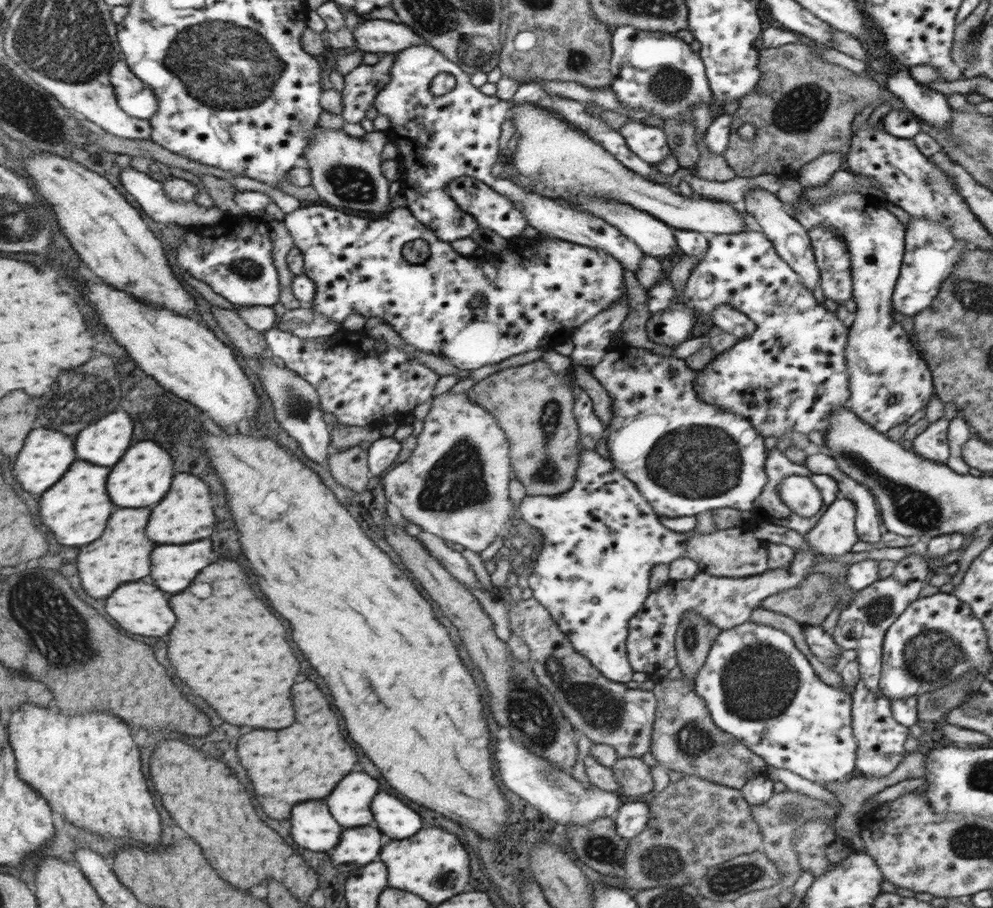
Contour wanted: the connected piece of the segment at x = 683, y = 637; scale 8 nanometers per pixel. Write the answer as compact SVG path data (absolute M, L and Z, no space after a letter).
M684 612L675 637L677 663L682 669L682 678L692 679L697 675L720 634L721 629L709 624L698 612Z

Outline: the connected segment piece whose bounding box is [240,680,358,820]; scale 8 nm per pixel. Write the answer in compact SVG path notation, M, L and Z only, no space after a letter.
M318 682L296 684L296 708L300 708L300 722L292 728L256 730L240 742L240 756L250 770L264 810L280 820L292 818L294 808L302 802L328 798L358 762L356 752L348 748L338 712Z

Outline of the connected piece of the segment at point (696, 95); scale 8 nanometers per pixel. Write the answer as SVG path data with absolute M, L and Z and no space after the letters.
M624 25L612 32L612 91L627 108L645 110L664 121L692 110L695 104L712 105L704 64L688 43L664 31L644 31Z

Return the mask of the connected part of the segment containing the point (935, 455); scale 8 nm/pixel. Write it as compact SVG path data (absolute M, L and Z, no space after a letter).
M945 418L930 423L926 430L912 441L912 450L924 460L934 460L934 462L946 464L946 460L950 456L948 427L949 420Z

